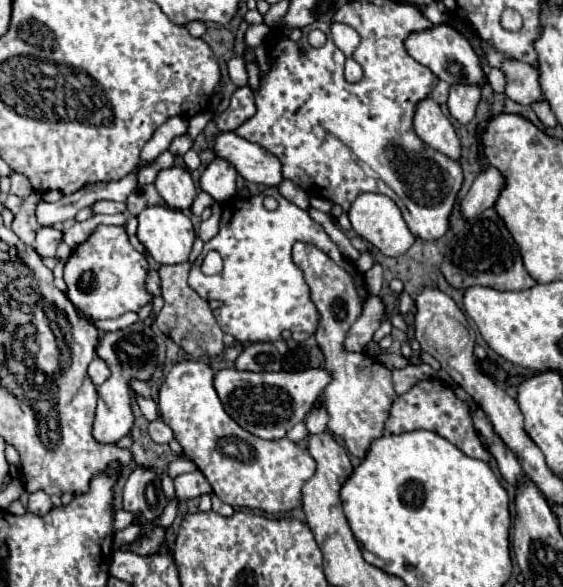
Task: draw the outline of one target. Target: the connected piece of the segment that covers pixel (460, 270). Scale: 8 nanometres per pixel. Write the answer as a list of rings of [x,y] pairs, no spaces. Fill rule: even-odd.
[[[484,210],[474,220],[468,220],[456,234],[454,246],[446,248],[442,274],[454,288],[468,288],[474,284],[492,286],[498,290],[526,290],[536,286],[536,280],[526,272],[518,244],[510,236],[502,218],[492,210]]]

